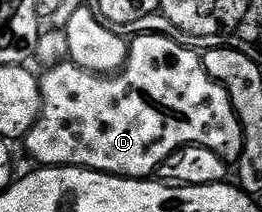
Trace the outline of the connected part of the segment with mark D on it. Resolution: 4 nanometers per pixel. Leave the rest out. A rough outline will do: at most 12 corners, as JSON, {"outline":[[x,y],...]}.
{"outline":[[134,35],[110,76],[39,78],[40,167],[151,178],[182,146],[239,161],[200,51]]}

